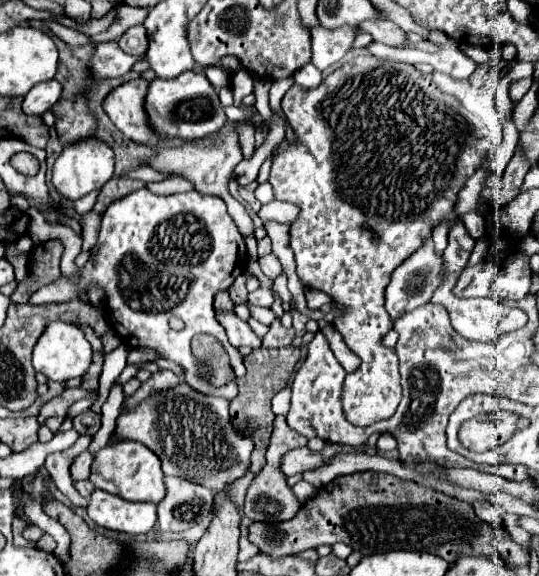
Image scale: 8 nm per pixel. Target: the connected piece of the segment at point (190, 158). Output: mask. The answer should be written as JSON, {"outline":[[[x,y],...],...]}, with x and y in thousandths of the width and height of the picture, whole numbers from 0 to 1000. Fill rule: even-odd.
{"outline":[[[429,214],[429,217],[417,217],[410,227],[373,241],[369,248],[343,248],[343,252],[332,252],[332,255],[310,255],[310,259],[273,273],[269,283],[276,290],[284,290],[288,297],[295,297],[295,300],[325,304],[325,307],[340,307],[340,311],[354,314],[362,332],[369,332],[377,339],[414,342],[425,366],[432,370],[429,377],[436,380],[447,408],[451,411],[473,411],[473,394],[469,394],[466,377],[458,373],[455,359],[447,352],[440,352],[440,345],[429,342],[429,335],[421,328],[421,318],[425,318],[425,311],[432,304],[432,293],[447,276],[451,276],[451,269],[447,269],[447,255],[443,255],[443,234],[436,231],[436,217]]]}

